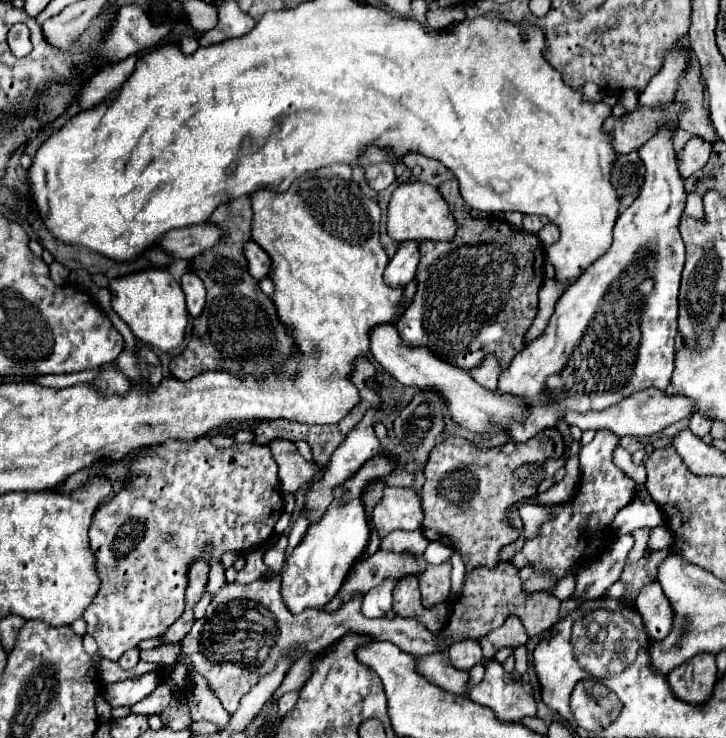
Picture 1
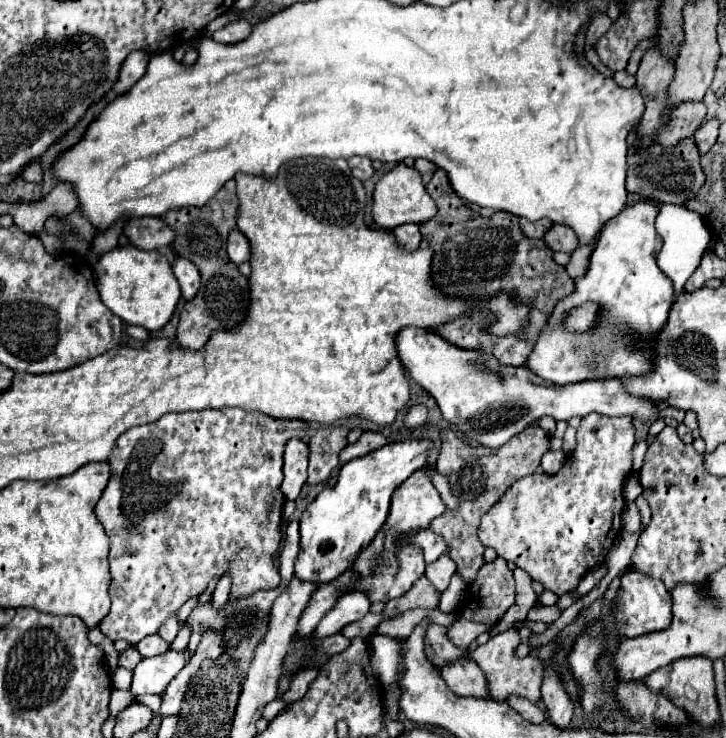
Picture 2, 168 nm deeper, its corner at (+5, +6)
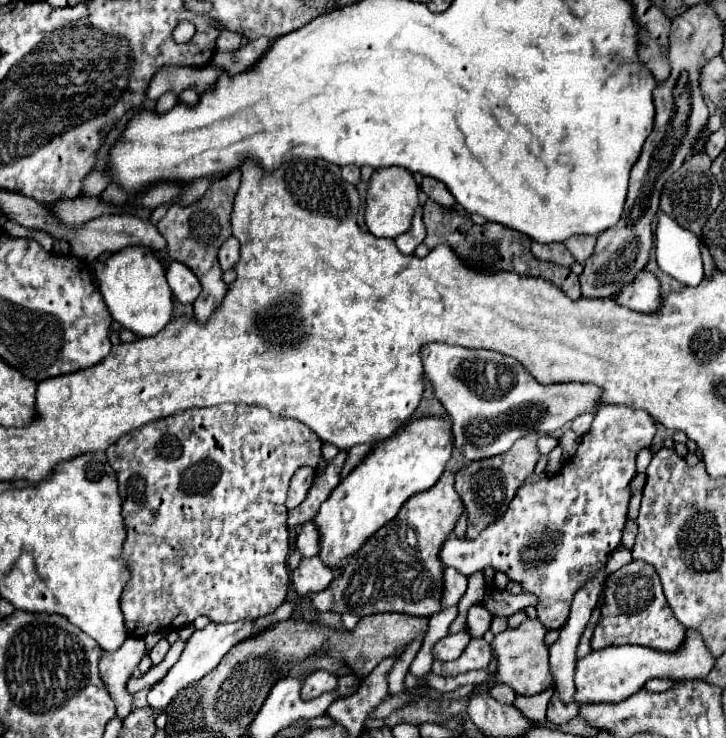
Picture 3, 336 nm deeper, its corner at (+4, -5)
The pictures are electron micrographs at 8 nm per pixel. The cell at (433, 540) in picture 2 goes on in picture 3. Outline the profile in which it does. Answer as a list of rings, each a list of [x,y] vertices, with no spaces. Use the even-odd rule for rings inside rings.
[[[602,405],[590,431],[582,435],[576,455],[562,471],[522,485],[506,513],[476,539],[466,541],[450,535],[440,549],[440,561],[464,575],[486,567],[504,571],[512,581],[520,581],[524,591],[540,599],[536,611],[546,629],[562,627],[576,591],[592,581],[610,553],[620,547],[630,501],[628,485],[636,475],[636,453],[650,447],[654,433],[654,419],[646,411]]]

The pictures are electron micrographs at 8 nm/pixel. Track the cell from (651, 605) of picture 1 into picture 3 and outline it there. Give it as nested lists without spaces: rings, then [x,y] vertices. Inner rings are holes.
[[[632,561],[614,575],[606,579],[602,617],[596,625],[592,637],[592,649],[604,649],[610,645],[646,645],[660,651],[676,651],[684,639],[684,627],[674,617],[672,609],[666,603],[662,585],[654,567],[648,563]]]

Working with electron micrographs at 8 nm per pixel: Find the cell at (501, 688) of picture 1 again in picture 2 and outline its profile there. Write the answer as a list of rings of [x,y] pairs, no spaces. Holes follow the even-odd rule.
[[[509,628],[509,630],[505,630],[505,632],[497,634],[497,636],[489,638],[487,644],[477,646],[469,654],[469,658],[475,660],[481,666],[481,670],[485,672],[485,676],[489,680],[489,692],[491,692],[493,700],[505,702],[507,696],[511,696],[511,694],[527,698],[531,702],[537,702],[541,698],[539,688],[541,688],[541,680],[543,680],[543,672],[545,672],[543,670],[543,662],[537,656],[533,656],[533,654],[529,654],[525,658],[517,658],[515,656],[515,648],[519,646],[519,642],[521,640],[519,640],[517,628]]]

